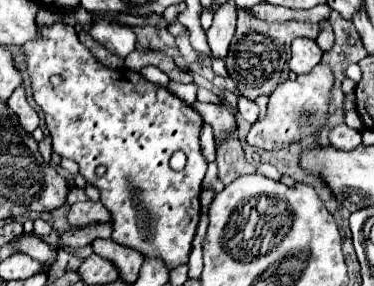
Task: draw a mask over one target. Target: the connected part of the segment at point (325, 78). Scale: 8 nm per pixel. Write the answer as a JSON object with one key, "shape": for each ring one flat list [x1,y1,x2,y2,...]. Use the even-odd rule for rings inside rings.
{"shape":[[319,63,311,73,297,75,281,83,269,97,269,109,267,117,263,121,255,121,247,143,257,149,283,149,291,143,303,141,305,137,311,137,319,133,321,127,327,125,329,119,329,105,331,105,331,89,335,83,335,75,331,65]]}

